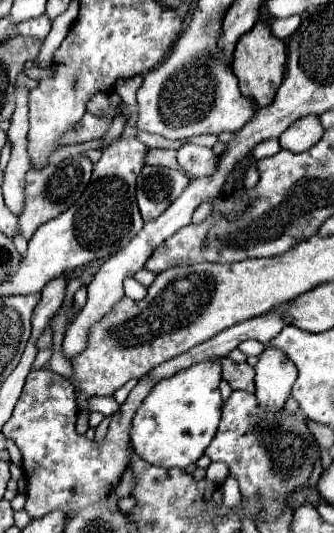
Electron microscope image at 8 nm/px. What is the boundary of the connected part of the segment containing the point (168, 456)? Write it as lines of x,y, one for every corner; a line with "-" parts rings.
208,359
158,381
132,419
130,443
138,457
158,467
186,469
188,465
196,463
218,429
222,409
222,397
218,391
220,379
218,359

